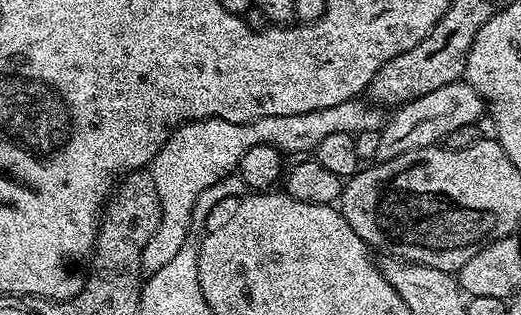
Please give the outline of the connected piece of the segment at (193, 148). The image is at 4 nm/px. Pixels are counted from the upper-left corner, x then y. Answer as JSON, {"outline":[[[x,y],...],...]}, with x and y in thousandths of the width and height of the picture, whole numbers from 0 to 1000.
{"outline":[[[670,314],[599,359],[507,371],[482,390],[447,390],[420,375],[369,378],[326,419],[319,457],[299,486],[284,533],[292,575],[299,575],[299,613],[307,613],[307,714],[299,714],[299,740],[284,752],[284,778],[276,778],[273,860],[286,867],[307,854],[307,841],[322,841],[322,829],[330,829],[330,816],[359,781],[357,743],[369,727],[376,625],[399,587],[443,552],[455,533],[461,498],[468,498],[484,460],[522,460],[551,495],[580,498],[608,473],[630,422],[685,422],[731,406],[737,365],[731,365],[731,349],[726,352],[702,352],[695,321]]]}

